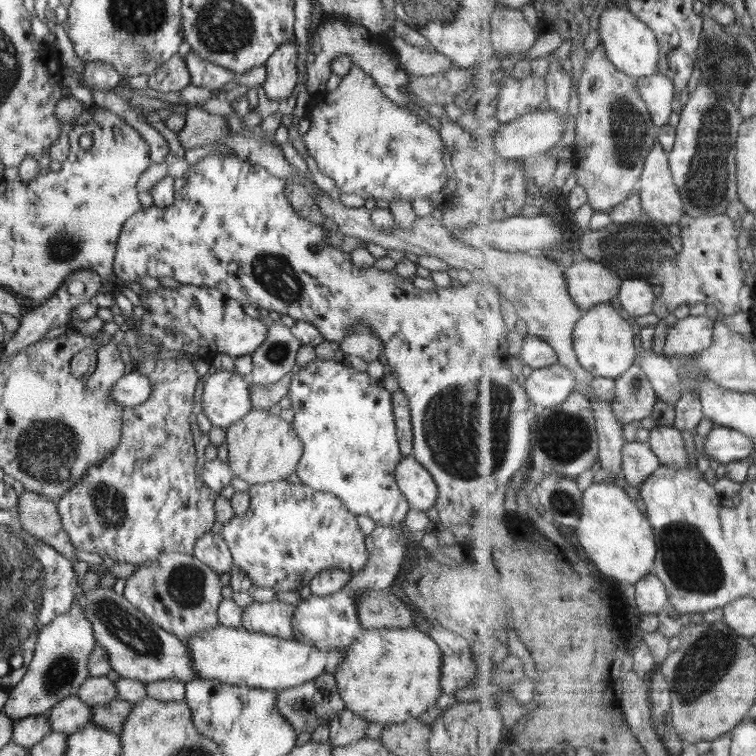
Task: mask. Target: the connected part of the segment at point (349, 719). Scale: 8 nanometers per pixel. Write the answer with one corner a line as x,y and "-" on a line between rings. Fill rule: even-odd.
345,708
329,722
329,742
333,746
344,746
364,739
367,723
363,716

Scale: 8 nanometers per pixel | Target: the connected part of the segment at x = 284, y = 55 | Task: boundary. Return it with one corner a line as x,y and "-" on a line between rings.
286,41
266,62
267,77
263,88
273,101
288,98
298,82
298,42

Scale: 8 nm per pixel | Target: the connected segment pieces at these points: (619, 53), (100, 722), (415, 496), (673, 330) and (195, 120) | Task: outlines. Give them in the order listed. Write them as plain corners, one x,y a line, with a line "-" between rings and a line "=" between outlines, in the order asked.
613,4
602,14
598,31
601,33
601,42
607,46
610,59
620,70
636,78
660,73
662,46
660,46
658,34
648,22
640,20
632,10
625,10
618,4
=
120,699
113,700
108,704
96,704
91,707
92,718
90,724
119,735
134,705
133,702
=
412,455
398,463
394,478
410,509
426,513
437,503
437,484
=
704,313
699,316
688,315
678,321
670,328
664,354
674,358
702,354
712,348
716,342
718,319
=
190,106
185,119
184,127
178,132
178,140
184,148
204,146
230,131
223,116
210,114
199,107

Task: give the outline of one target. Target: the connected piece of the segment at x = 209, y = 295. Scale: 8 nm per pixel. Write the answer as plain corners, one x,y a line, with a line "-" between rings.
181,285
178,289
158,287
148,294
139,296
141,312
138,317
139,332
142,340
162,342
167,349
189,352
202,357
208,352
229,354
233,359
244,354
252,354
266,340
268,327
260,319
244,313
243,305
237,300
222,294
217,288
207,286

